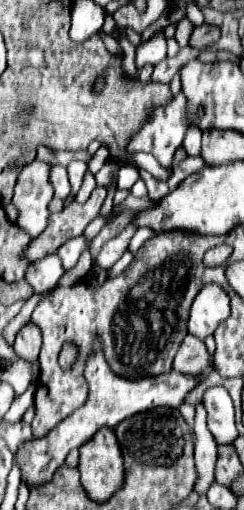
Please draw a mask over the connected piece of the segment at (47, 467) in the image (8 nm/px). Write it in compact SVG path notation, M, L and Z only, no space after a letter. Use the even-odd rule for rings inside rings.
M98 336L94 338L92 352L86 360L84 378L90 386L90 396L88 396L86 404L80 410L76 410L70 418L66 418L66 422L60 422L46 438L32 440L32 442L26 442L20 446L16 460L22 470L22 480L26 480L28 488L34 486L34 482L46 482L46 478L52 478L54 472L64 464L68 452L86 444L100 428L104 428L104 426L114 428L124 418L130 418L134 414L140 414L140 412L146 412L152 408L160 408L160 406L178 408L200 380L196 374L188 376L188 374L178 374L176 370L158 374L154 378L140 378L140 380L118 378L110 370L108 362L104 360L102 338L98 338Z

